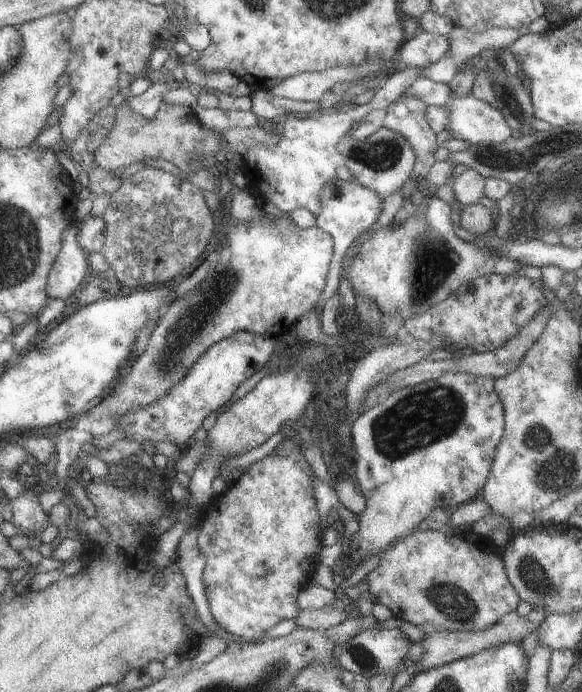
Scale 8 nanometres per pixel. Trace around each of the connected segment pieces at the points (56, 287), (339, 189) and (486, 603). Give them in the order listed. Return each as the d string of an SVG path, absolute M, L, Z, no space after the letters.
M67 226L63 230L63 244L59 250L59 256L55 258L55 264L47 276L47 296L49 300L61 298L73 294L75 288L81 286L81 280L85 278L89 268L89 260L83 254L83 250L77 248L75 238L75 226Z
M331 176L329 180L325 180L317 192L317 198L319 198L319 210L317 214L313 216L315 220L315 228L325 232L327 236L331 236L333 240L333 258L329 262L329 270L327 270L327 276L325 276L325 288L321 292L321 298L319 298L319 304L321 308L327 304L327 300L331 296L335 296L335 290L339 288L341 284L341 260L343 256L347 254L347 250L355 244L355 240L371 230L377 214L379 214L379 204L383 198L375 196L373 192L369 190L363 190L361 186L349 182L349 180L339 180L337 176Z
M415 532L415 534L409 534L401 540L397 540L385 554L383 558L377 562L377 566L365 576L367 580L367 590L371 592L375 604L381 604L385 606L391 616L393 616L393 624L401 624L401 622L409 622L411 626L419 628L421 632L483 632L483 630L489 630L493 624L497 624L499 620L503 620L503 616L507 616L509 612L515 612L517 610L517 604L519 604L519 596L515 592L515 588L509 584L507 576L505 576L505 566L503 566L503 558L497 550L497 546L487 538L487 536L477 536L473 532L451 532L451 534L445 534L445 532Z

